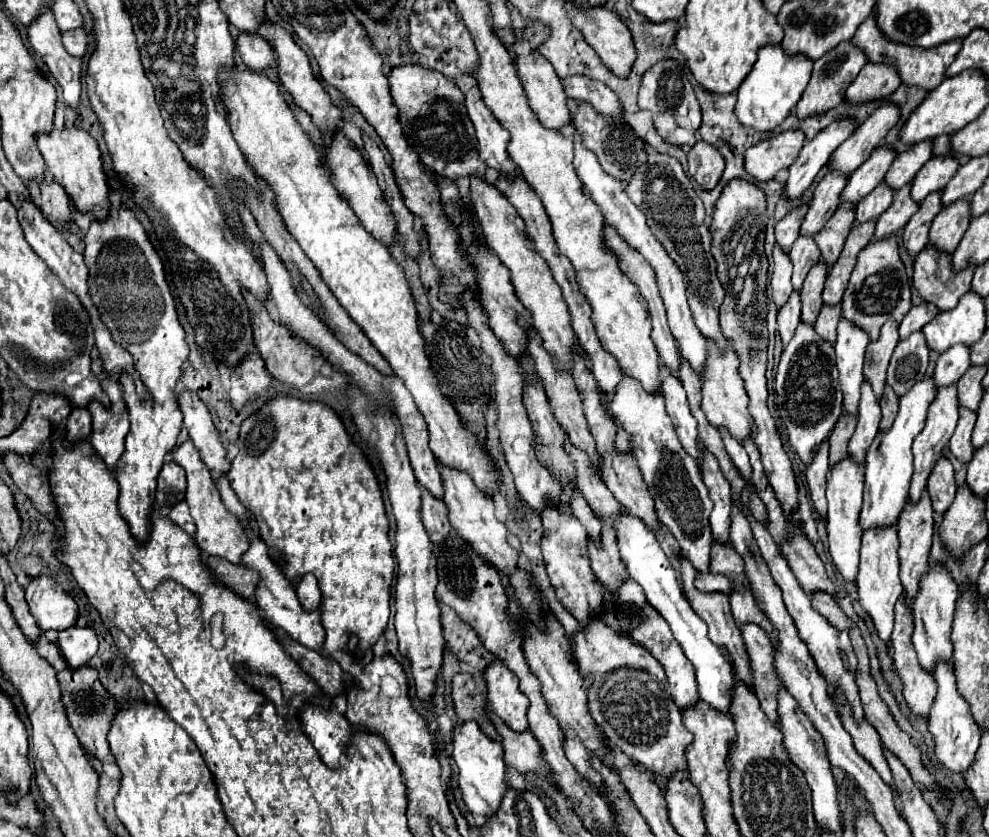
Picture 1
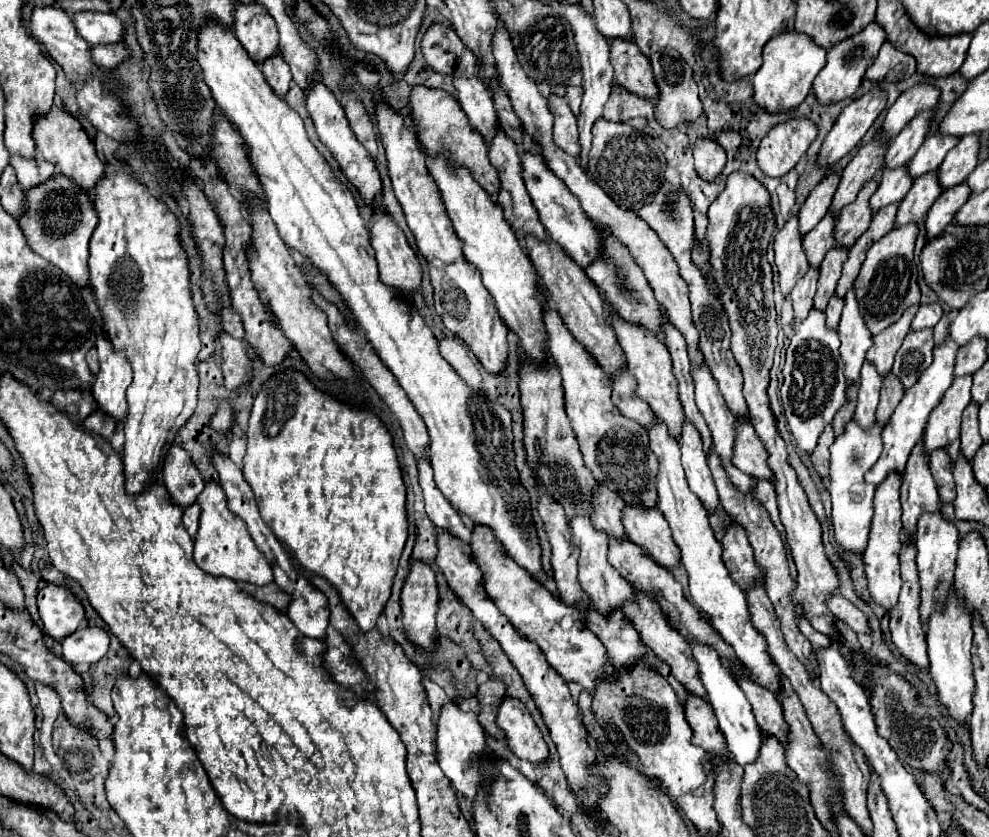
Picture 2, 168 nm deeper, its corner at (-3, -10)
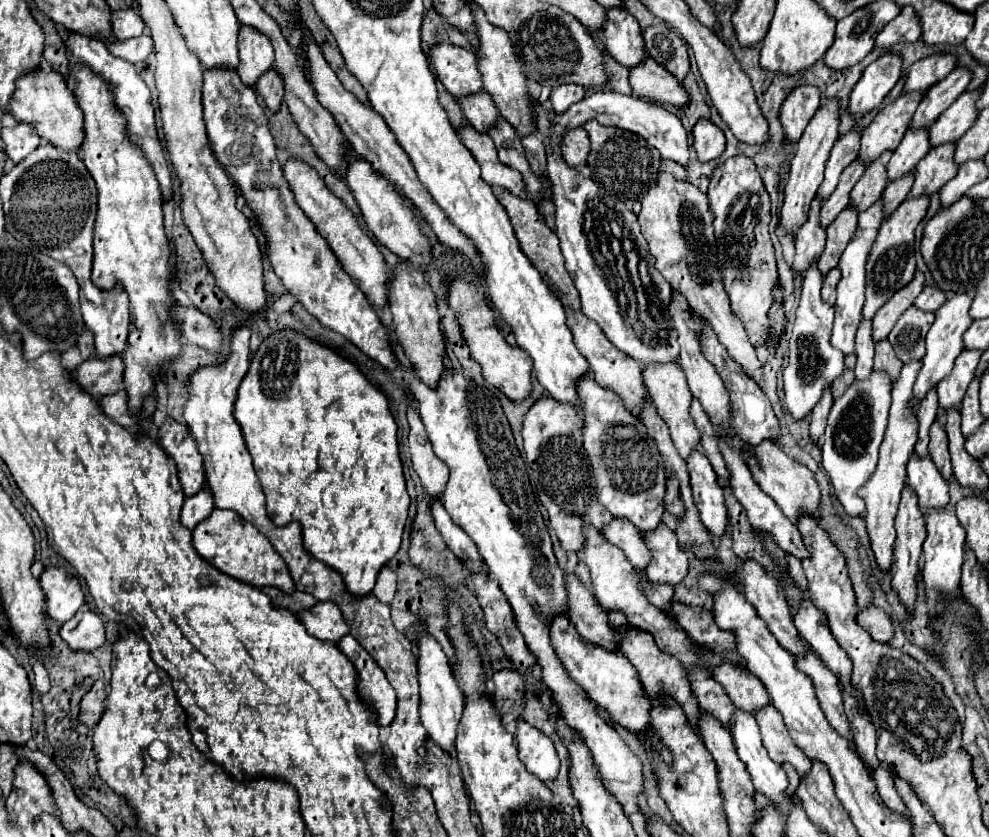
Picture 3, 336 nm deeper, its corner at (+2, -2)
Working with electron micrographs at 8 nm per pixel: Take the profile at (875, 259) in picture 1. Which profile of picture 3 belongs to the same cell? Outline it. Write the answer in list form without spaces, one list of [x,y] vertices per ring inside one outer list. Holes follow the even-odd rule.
[[[921,196],[921,198],[907,198],[879,228],[877,238],[871,246],[869,258],[867,258],[867,286],[865,286],[865,304],[863,304],[863,318],[871,320],[873,314],[885,306],[887,300],[891,300],[891,296],[905,288],[913,276],[915,276],[915,228],[917,224],[923,220],[925,212],[929,208],[929,198]]]

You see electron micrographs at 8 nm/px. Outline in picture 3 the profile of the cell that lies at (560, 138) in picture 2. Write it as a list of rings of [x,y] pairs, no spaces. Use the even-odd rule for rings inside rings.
[[[583,126],[577,128],[567,128],[563,142],[561,142],[561,154],[563,160],[569,166],[579,166],[587,162],[587,154],[589,154],[589,136],[585,132]]]

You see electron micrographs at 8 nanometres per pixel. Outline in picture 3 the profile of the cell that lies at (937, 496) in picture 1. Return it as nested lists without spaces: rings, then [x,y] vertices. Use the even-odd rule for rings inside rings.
[[[933,422],[929,438],[931,438],[929,440],[929,456],[935,462],[941,476],[945,480],[949,480],[953,476],[953,472],[951,472],[951,460],[949,460],[949,450],[947,450],[947,436],[939,422]]]

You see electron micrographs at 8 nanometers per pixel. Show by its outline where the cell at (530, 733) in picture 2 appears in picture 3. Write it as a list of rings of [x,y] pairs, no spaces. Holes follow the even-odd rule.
[[[517,720],[517,734],[515,734],[519,758],[525,768],[539,776],[543,782],[553,780],[559,772],[559,756],[551,738],[547,738],[541,730],[529,726],[525,720]]]

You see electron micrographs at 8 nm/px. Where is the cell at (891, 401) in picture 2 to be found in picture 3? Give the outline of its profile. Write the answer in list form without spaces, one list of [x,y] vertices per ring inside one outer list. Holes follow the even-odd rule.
[[[887,340],[875,344],[875,370],[877,372],[887,372],[891,382],[895,384],[895,380],[899,378],[901,366],[903,364],[897,360],[897,356],[895,356],[895,352]]]

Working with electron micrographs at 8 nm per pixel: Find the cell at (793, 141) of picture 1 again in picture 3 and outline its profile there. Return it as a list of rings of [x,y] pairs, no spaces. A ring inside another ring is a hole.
[[[799,86],[785,98],[785,102],[781,104],[779,122],[783,128],[783,136],[789,144],[795,146],[799,142],[805,126],[815,116],[819,106],[821,98],[817,88],[813,86]]]

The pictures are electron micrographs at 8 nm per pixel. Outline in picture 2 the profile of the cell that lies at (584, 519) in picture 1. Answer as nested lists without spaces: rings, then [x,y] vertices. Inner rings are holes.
[[[576,516],[570,520],[572,526],[572,538],[580,550],[580,558],[578,558],[578,580],[584,588],[584,592],[590,596],[590,600],[594,602],[594,608],[598,612],[602,612],[602,616],[610,616],[610,612],[620,610],[622,604],[626,600],[630,600],[632,596],[632,586],[612,568],[612,564],[608,562],[608,536],[602,532],[596,532],[592,526],[592,520],[586,516]]]

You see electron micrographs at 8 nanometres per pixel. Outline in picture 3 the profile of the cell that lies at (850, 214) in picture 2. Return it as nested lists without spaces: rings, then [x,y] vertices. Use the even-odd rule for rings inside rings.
[[[887,152],[885,156],[879,156],[873,164],[869,164],[869,168],[865,168],[861,180],[853,186],[849,204],[855,206],[857,212],[865,212],[873,202],[877,202],[881,198],[881,192],[887,186],[885,166],[889,162],[889,156],[891,156],[891,152]]]

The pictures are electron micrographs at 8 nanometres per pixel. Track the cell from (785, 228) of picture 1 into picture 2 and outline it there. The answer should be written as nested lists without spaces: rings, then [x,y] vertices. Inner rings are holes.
[[[840,172],[828,174],[808,196],[808,200],[800,206],[798,218],[800,218],[800,232],[808,234],[828,212],[834,192],[838,188],[838,180],[840,180]]]

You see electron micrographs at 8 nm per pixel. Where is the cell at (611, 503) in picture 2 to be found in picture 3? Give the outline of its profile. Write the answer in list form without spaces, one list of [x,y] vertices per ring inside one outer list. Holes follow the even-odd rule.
[[[613,518],[611,522],[607,522],[601,528],[601,534],[605,536],[607,542],[615,544],[617,548],[621,548],[627,556],[629,562],[633,562],[633,566],[643,568],[649,562],[649,550],[643,544],[643,536],[637,528],[633,528],[633,524],[625,518]]]

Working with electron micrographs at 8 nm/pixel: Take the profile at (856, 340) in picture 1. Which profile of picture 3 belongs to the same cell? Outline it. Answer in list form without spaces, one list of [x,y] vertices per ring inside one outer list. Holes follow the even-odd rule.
[[[879,200],[871,208],[867,208],[865,212],[859,214],[859,228],[857,228],[853,240],[849,242],[849,246],[845,248],[845,252],[839,260],[841,280],[837,284],[835,326],[831,332],[831,346],[841,350],[845,356],[853,354],[853,350],[855,350],[855,334],[857,334],[857,328],[861,324],[861,306],[863,306],[863,298],[865,298],[865,260],[869,256],[869,248],[877,236],[881,220],[883,220],[883,212],[881,212],[881,200]]]

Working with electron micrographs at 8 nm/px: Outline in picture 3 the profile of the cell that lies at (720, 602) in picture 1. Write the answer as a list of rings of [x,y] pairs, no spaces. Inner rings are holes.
[[[767,704],[759,710],[755,710],[755,718],[757,718],[757,724],[761,728],[761,736],[763,736],[763,742],[765,742],[769,756],[777,764],[789,762],[799,774],[807,772],[809,758],[793,744],[787,728],[785,728],[785,722],[781,720],[781,714],[771,704]]]

